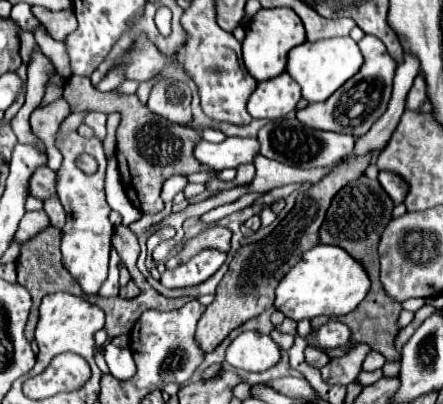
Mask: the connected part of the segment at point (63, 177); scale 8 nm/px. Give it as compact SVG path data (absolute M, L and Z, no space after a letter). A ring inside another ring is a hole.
M70 135L62 145L56 141L56 147L62 151L64 161L58 169L58 197L66 209L66 225L62 229L62 265L70 271L70 275L80 283L84 295L98 295L102 283L108 277L108 259L112 249L112 223L108 221L110 205L104 197L104 171L106 171L106 155L102 143L92 137L84 139L78 135ZM88 153L98 161L98 171L86 175L82 169L76 167L76 157Z

